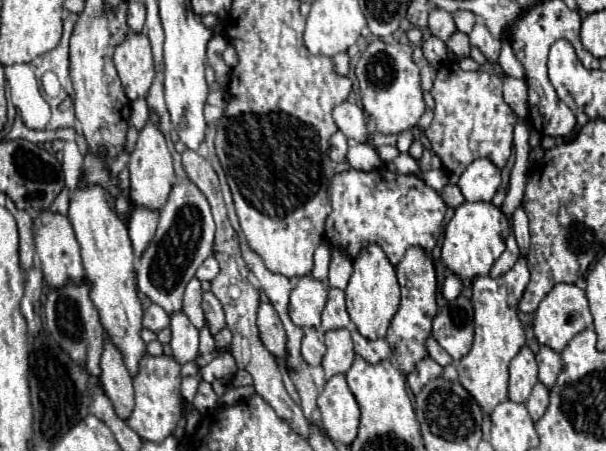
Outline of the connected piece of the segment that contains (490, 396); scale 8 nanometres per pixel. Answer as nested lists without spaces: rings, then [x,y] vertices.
[[[520,256],[518,262],[502,274],[502,278],[478,276],[472,280],[472,304],[474,304],[474,344],[472,350],[460,360],[458,374],[460,384],[476,398],[486,414],[490,414],[500,402],[508,400],[508,364],[526,344],[522,324],[518,320],[518,302],[524,288],[528,286],[530,272],[526,258]]]

